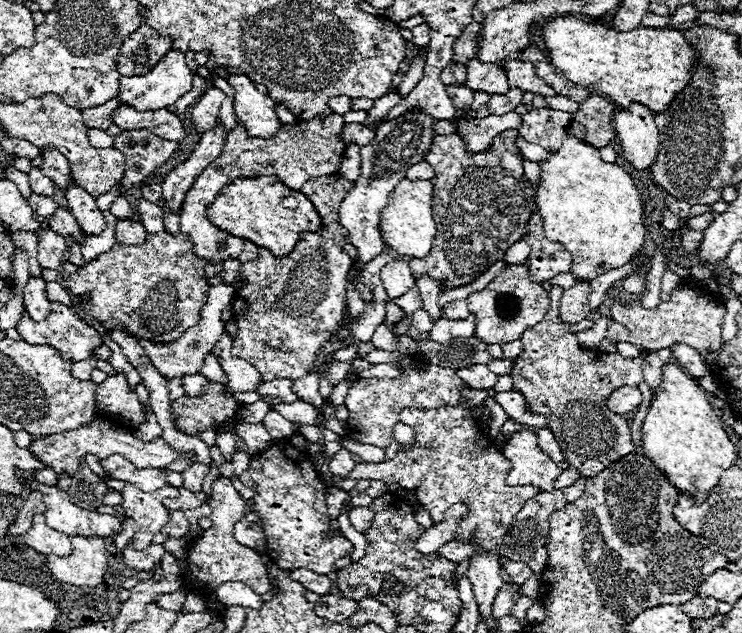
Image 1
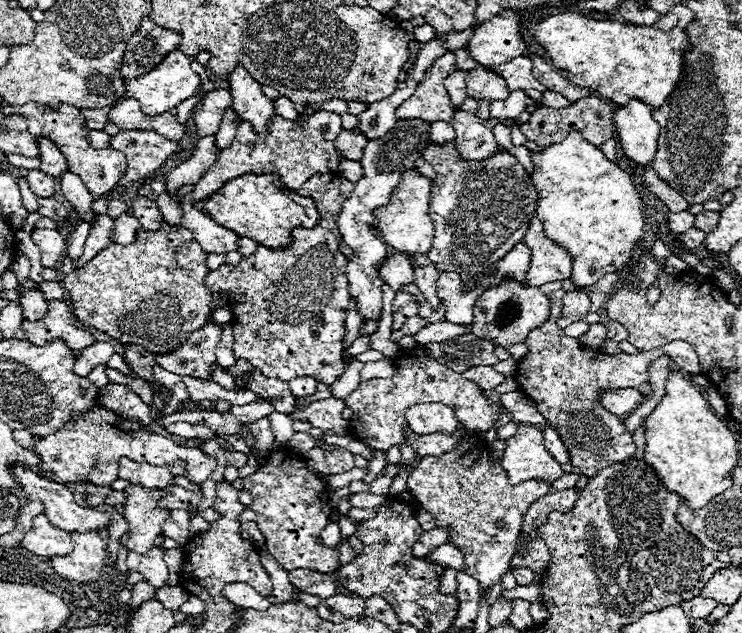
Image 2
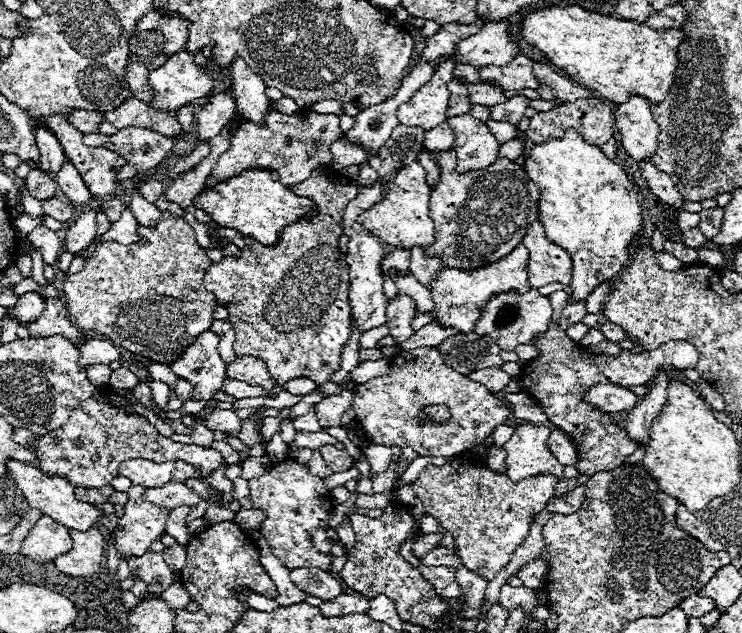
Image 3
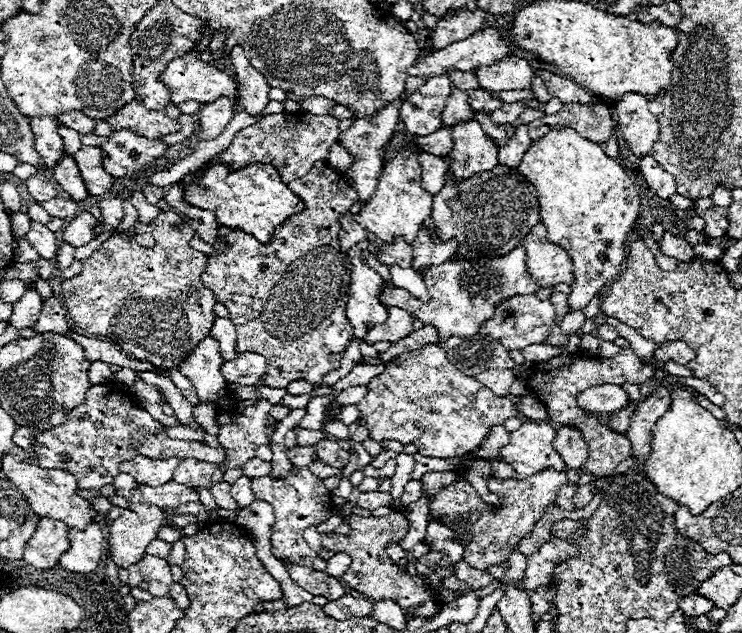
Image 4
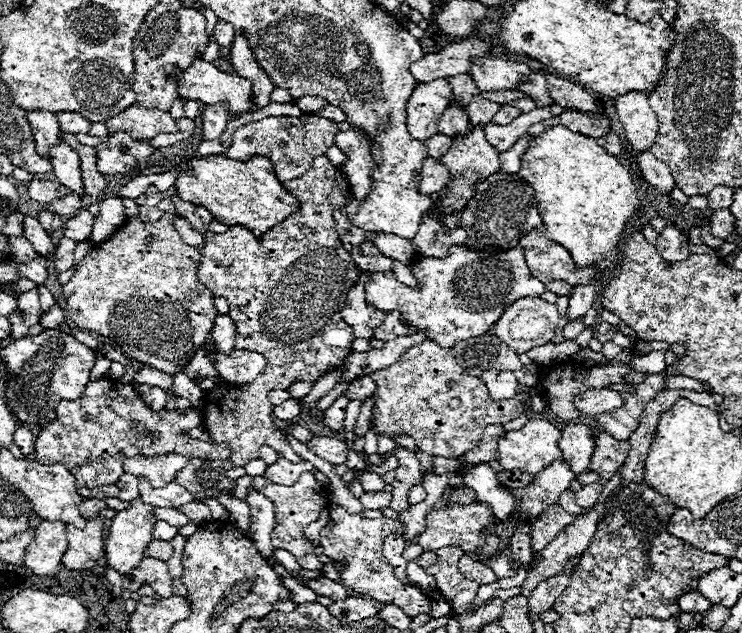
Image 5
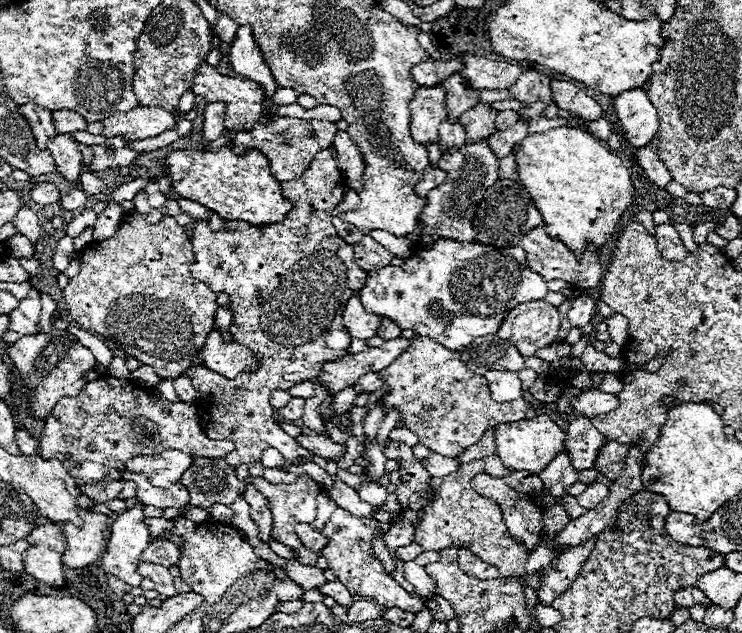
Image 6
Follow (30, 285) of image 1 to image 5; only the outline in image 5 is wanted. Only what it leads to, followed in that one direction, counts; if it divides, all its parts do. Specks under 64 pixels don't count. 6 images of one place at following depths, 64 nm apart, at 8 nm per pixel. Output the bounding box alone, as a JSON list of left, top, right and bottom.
[8,288,42,338]

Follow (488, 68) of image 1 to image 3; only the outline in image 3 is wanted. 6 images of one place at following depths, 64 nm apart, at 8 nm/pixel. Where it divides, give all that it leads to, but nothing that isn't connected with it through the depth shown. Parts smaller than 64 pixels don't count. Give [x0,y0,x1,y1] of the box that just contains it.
[468,82,508,108]

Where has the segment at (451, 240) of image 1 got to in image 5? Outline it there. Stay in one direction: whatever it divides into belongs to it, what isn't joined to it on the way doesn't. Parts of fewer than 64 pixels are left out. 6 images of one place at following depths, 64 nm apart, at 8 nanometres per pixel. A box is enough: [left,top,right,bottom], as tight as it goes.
[440,172,542,252]

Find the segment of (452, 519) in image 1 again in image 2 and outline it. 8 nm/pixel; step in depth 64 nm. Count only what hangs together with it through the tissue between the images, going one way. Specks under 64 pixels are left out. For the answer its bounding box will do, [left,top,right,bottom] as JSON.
[412,528,450,558]

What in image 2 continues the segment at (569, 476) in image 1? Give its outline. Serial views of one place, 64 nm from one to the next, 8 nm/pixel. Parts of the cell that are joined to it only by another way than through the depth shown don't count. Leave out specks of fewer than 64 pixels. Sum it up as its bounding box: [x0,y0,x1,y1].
[552,472,580,490]

